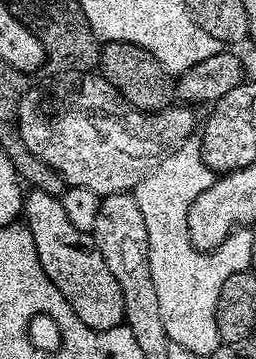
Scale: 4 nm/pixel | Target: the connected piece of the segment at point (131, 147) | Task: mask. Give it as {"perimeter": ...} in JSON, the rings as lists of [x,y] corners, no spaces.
{"perimeter":[[[88,72],[67,76],[64,82],[43,86],[40,90],[28,89],[19,105],[19,131],[21,140],[37,160],[49,164],[49,168],[63,177],[68,187],[84,186],[91,194],[126,194],[134,191],[135,186],[167,154],[173,153],[186,139],[197,130],[195,114],[190,105],[172,104],[165,110],[148,112],[131,106],[103,79],[102,73]]]}

